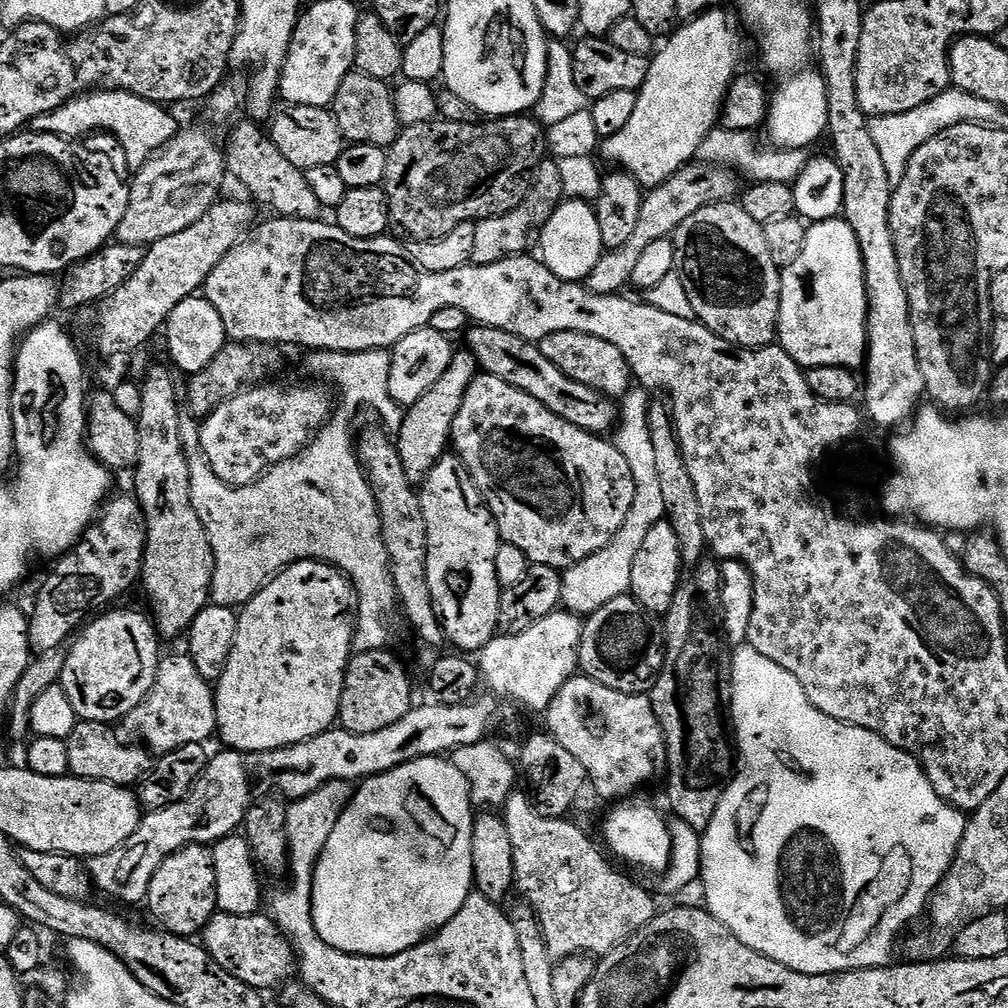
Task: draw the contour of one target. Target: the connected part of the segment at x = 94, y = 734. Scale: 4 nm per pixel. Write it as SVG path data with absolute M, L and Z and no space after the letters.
M93 720L77 722L67 739L66 754L70 758L69 773L77 776L79 780L97 780L125 786L139 784L153 766L153 753L143 743L127 744L115 732L116 730L113 725Z

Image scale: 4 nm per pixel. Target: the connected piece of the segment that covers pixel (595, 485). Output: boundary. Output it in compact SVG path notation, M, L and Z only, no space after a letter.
M478 374L474 378L474 382L470 382L470 386L462 398L462 408L458 410L458 418L454 418L450 444L455 455L459 456L460 461L466 466L474 486L480 491L484 505L491 510L492 521L500 531L501 541L510 546L518 546L518 550L522 550L522 554L526 554L529 565L541 564L563 570L590 558L590 554L606 547L614 538L614 534L618 534L622 522L626 522L626 514L630 514L630 506L634 506L636 487L634 486L634 474L630 474L630 462L626 462L622 450L618 450L611 439L604 439L608 438L564 421L556 414L551 413L546 406L542 406L542 403L532 398L530 394L516 389L502 378Z

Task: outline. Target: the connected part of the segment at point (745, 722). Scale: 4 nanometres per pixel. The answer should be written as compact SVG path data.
M747 646L737 647L731 657L730 724L734 729L734 744L738 749L740 765L728 781L718 802L718 810L714 818L710 818L710 826L700 837L699 883L704 884L703 903L708 913L718 918L718 922L722 922L722 926L726 926L739 940L746 942L750 950L758 950L758 954L766 954L766 958L774 958L774 962L782 962L782 966L790 966L790 970L798 970L802 974L830 974L855 968L885 968L893 963L892 951L895 948L897 951L900 931L911 920L916 920L919 916L921 919L925 915L932 893L950 870L964 837L965 813L941 798L924 773L923 766L909 752L895 748L868 728L843 724L830 718L830 714L822 714L822 710L818 710L818 706L814 706L810 698L806 698L806 690L798 686L798 678L782 670L778 662L762 658L758 650Z

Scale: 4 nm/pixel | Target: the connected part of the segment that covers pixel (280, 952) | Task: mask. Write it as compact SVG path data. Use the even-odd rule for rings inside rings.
M217 911L204 928L202 943L210 958L214 958L214 962L218 962L222 970L252 988L279 989L289 983L298 972L298 961L292 944L280 933L280 927L267 914L231 916Z

